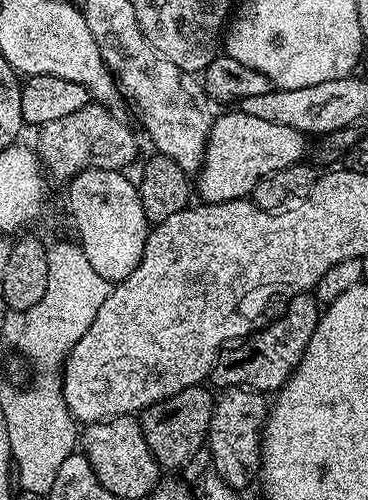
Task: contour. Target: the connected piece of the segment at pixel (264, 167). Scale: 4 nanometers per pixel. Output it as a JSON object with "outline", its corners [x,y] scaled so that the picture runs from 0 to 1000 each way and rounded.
{"outline":[[[652,218],[625,220],[636,222],[584,236],[576,266],[565,270],[549,336],[533,354],[533,390],[552,406],[617,406],[671,396],[717,354],[823,324],[829,312],[821,308],[837,278],[804,258],[747,250],[709,234],[674,234]]]}

